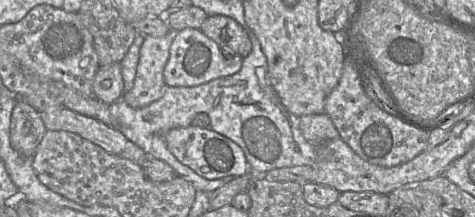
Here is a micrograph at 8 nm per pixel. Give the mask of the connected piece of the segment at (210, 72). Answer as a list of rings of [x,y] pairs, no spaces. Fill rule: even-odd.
[[[185,28],[174,32],[170,45],[169,59],[164,67],[165,85],[171,87],[191,87],[211,80],[237,73],[243,58],[237,54],[226,54],[219,45],[208,38],[200,29]]]

